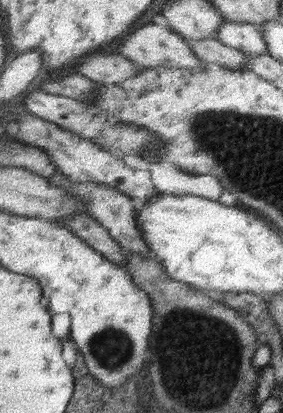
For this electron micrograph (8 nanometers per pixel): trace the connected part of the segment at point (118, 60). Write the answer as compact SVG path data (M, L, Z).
M97 51L99 55L91 55L79 63L76 74L83 75L99 83L123 83L125 79L140 73L139 65L119 54L111 54L108 51Z

